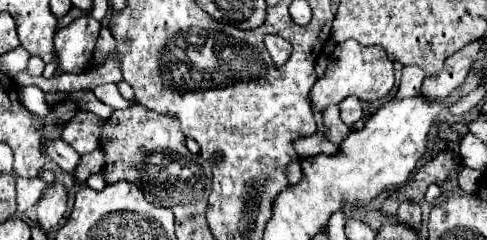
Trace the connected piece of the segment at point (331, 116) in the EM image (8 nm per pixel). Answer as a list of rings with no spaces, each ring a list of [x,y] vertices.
[[[337,104],[330,105],[323,112],[323,120],[325,120],[325,136],[329,136],[329,140],[334,144],[339,145],[351,132],[350,128],[341,120]]]

